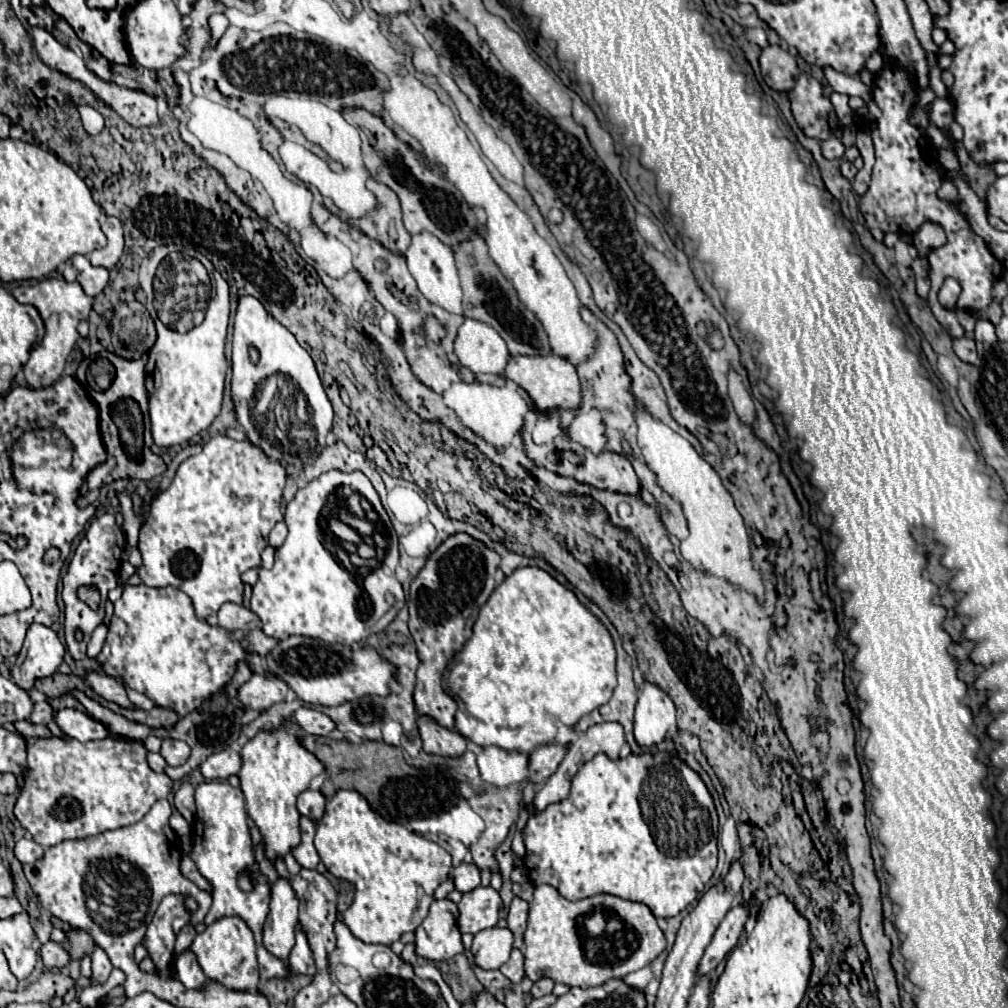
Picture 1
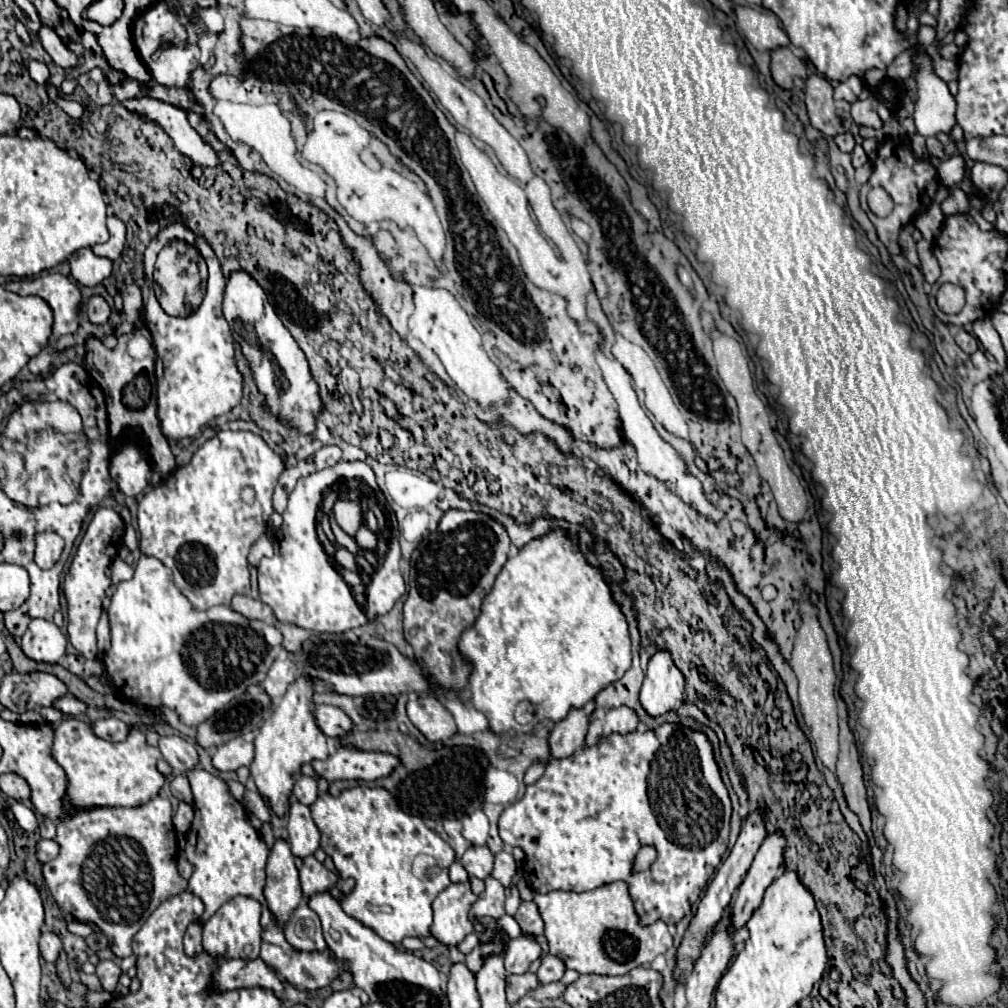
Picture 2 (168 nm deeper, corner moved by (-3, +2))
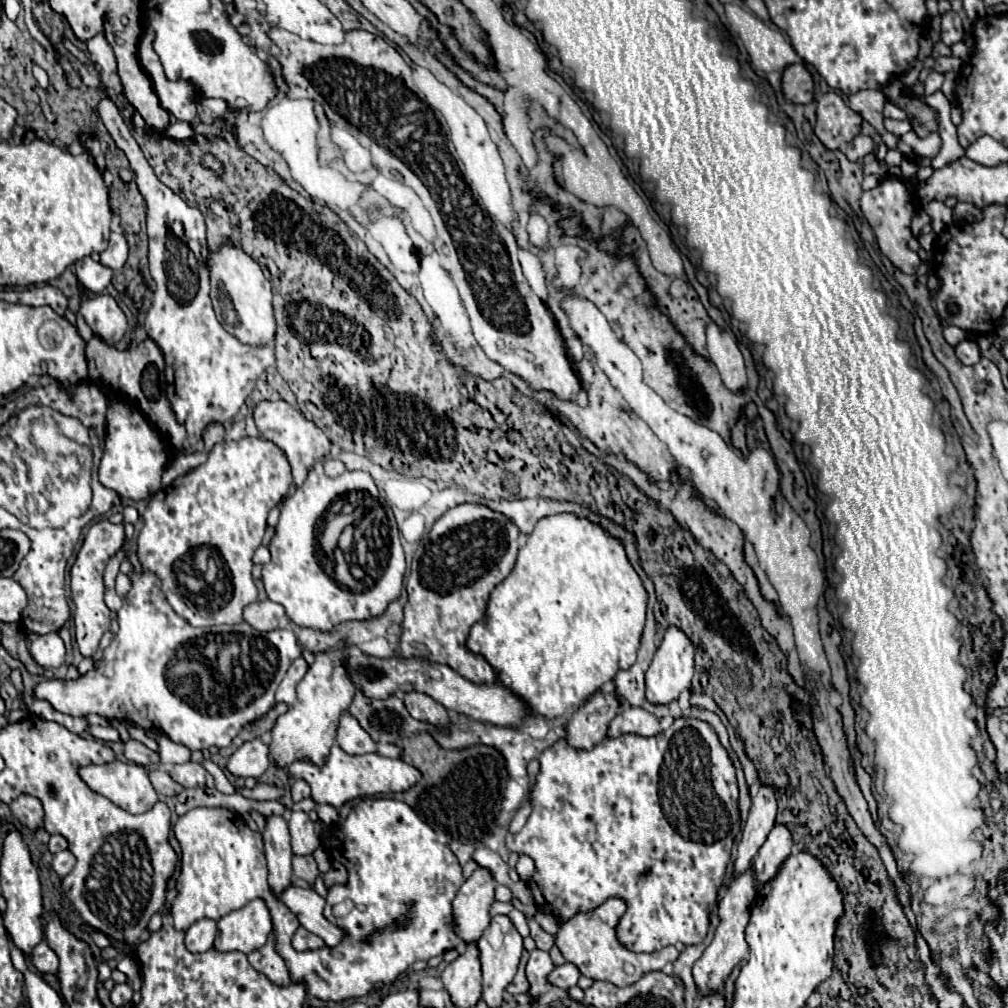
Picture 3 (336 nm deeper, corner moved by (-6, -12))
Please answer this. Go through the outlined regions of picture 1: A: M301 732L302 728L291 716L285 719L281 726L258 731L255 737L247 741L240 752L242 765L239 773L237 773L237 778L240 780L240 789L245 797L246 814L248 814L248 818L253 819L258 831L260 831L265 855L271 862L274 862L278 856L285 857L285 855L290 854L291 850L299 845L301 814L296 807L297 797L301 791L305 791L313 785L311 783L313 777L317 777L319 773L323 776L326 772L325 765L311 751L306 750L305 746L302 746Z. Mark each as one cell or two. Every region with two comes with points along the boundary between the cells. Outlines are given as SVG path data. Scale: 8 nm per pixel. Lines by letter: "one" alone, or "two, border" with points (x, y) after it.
A: one

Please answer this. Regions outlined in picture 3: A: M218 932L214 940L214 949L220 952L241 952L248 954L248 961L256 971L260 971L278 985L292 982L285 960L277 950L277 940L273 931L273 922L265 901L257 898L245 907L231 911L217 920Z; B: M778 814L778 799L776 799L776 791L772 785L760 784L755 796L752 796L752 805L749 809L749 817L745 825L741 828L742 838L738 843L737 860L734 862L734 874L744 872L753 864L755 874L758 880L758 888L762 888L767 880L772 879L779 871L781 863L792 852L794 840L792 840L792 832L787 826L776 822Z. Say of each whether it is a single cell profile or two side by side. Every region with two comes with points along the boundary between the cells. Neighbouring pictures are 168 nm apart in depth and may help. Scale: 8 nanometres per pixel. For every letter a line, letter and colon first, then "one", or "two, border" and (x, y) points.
A: two, border (273, 931), (267, 936), (260, 947), (248, 954)
B: two, border (776, 822), (760, 845), (753, 858), (753, 863)

